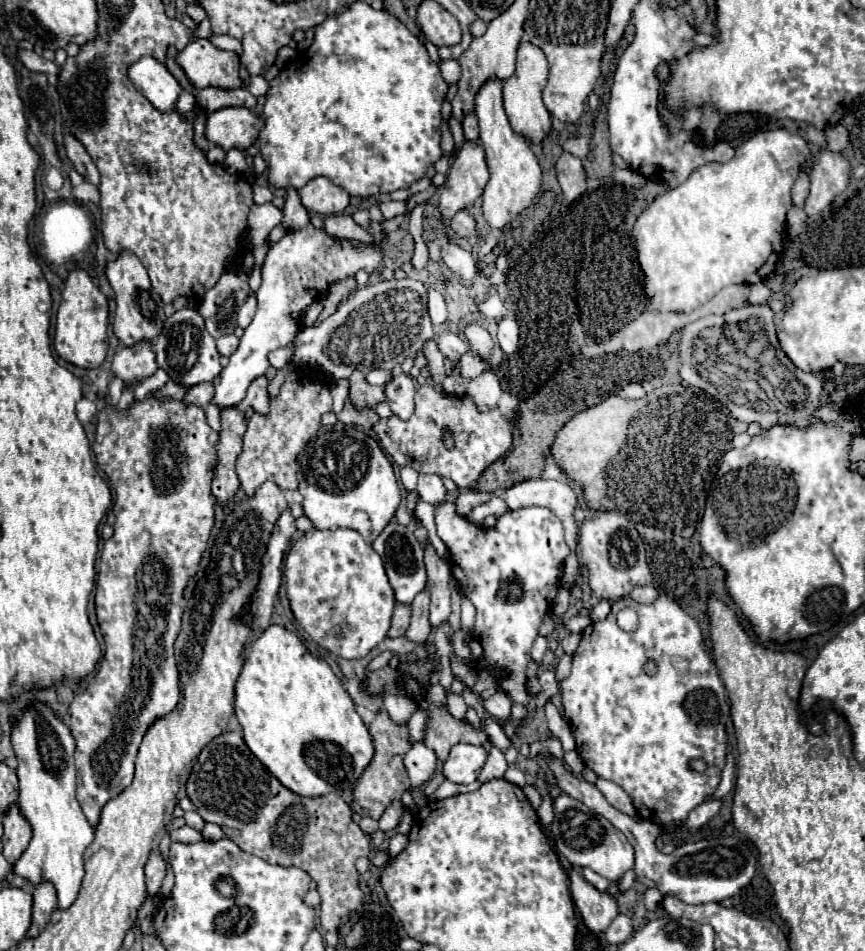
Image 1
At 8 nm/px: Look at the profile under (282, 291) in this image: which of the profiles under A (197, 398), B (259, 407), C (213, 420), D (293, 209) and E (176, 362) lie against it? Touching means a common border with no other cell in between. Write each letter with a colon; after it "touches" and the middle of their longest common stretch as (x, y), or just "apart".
A: touches (212, 392)
B: touches (248, 388)
C: touches (215, 405)
D: touches (299, 227)
E: touches (218, 376)

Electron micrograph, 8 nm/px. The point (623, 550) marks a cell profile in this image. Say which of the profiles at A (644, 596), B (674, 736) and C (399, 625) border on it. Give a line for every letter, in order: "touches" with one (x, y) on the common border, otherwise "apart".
A: touches (638, 586)
B: touches (620, 598)
C: apart

